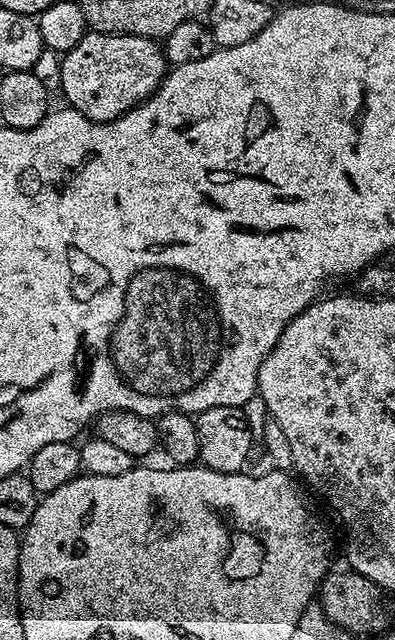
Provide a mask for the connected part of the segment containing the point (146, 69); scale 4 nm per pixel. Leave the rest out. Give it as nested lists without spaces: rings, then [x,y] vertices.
[[[89,30],[88,34],[74,45],[74,49],[63,52],[60,63],[60,91],[71,110],[82,113],[95,123],[113,123],[139,103],[145,103],[158,88],[165,77],[166,56],[164,48],[157,40],[133,35],[107,35]]]

